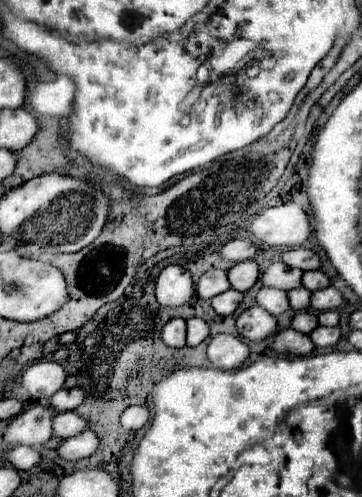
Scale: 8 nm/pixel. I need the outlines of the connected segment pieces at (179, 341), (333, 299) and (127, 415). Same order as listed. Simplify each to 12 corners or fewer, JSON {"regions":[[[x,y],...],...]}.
{"regions":[[[170,320],[162,328],[162,342],[172,348],[186,344],[186,322]],[[332,286],[312,292],[314,312],[332,310],[342,296]],[[130,406],[120,416],[126,430],[140,430],[150,418],[146,406]]]}

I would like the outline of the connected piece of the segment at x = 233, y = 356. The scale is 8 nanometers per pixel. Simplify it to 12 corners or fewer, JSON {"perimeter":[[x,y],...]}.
{"perimeter":[[232,334],[208,342],[216,368],[234,370],[248,358],[248,346]]}

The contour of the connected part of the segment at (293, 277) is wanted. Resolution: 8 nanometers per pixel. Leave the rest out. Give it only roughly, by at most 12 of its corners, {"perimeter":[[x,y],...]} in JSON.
{"perimeter":[[272,262],[262,284],[280,290],[298,288],[302,270]]}

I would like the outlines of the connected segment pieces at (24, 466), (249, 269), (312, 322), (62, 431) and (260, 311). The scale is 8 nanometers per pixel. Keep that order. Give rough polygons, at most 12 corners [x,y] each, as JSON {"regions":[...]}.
{"regions":[[[16,446],[6,460],[16,470],[30,470],[40,462],[38,450]],[[254,260],[238,262],[228,270],[234,290],[246,292],[258,280]],[[310,310],[296,312],[290,324],[302,334],[318,326],[318,318]],[[60,412],[52,420],[54,436],[70,438],[84,432],[76,412]],[[252,306],[236,318],[246,340],[276,334],[278,324],[264,308]]]}

